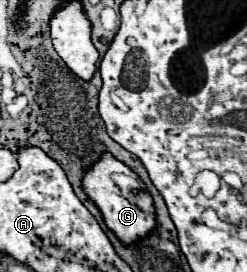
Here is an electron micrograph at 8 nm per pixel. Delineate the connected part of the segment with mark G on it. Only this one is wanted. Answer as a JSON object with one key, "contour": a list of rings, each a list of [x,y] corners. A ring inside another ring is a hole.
{"contour":[[[105,152],[89,172],[83,176],[83,190],[93,200],[93,204],[101,210],[103,220],[107,228],[123,242],[123,244],[133,244],[133,240],[141,240],[141,236],[149,236],[153,228],[157,228],[157,216],[153,212],[153,198],[149,192],[145,192],[144,183],[137,174],[127,166],[121,164],[111,153]],[[128,189],[131,190],[128,194]],[[138,191],[139,192],[133,192]],[[127,194],[127,196],[123,196]]]}

